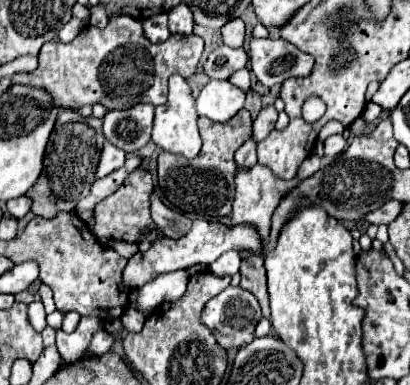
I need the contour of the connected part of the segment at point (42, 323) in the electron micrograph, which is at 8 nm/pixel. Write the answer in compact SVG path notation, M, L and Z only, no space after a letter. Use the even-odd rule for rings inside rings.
M36 300L28 306L28 318L36 332L42 332L46 328L46 312L44 312L44 306L40 300Z

